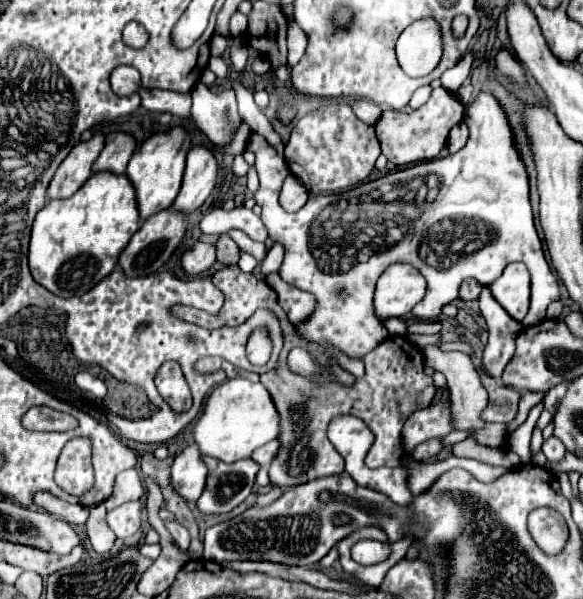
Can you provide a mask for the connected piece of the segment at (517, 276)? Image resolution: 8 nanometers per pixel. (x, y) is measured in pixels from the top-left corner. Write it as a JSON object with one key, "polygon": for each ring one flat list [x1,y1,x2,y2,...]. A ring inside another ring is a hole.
{"polygon":[[511,263,489,289,513,319,523,321,529,311,529,271,523,263]]}

